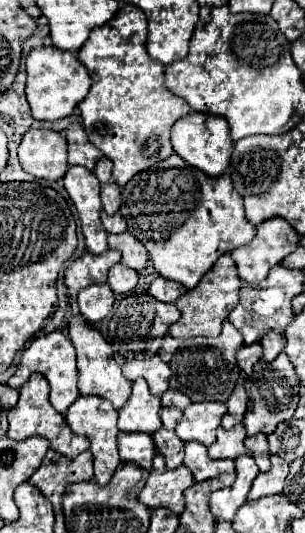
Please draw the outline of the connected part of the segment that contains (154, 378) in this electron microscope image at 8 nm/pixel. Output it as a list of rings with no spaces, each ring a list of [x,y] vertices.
[[[152,356],[148,360],[126,360],[122,366],[122,374],[128,380],[136,380],[138,376],[142,376],[154,396],[162,396],[168,390],[170,368],[166,362],[162,362],[160,356]]]

